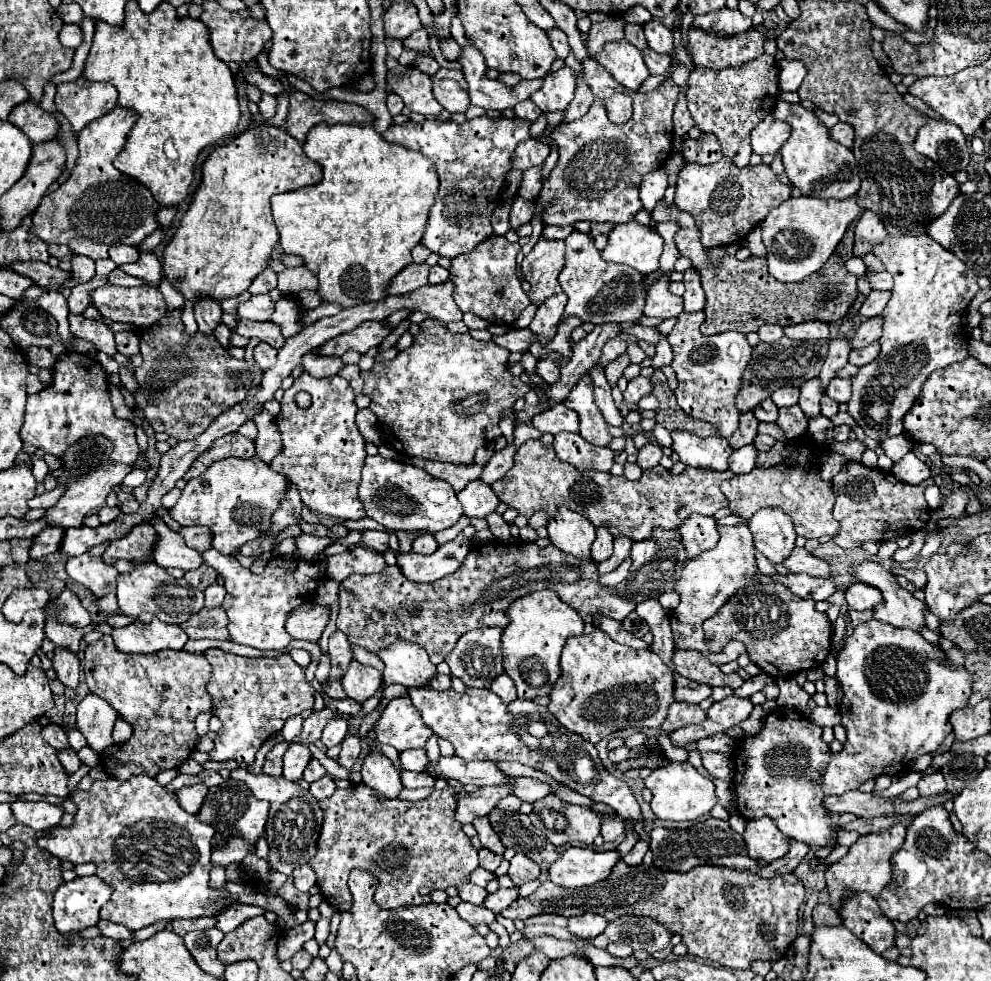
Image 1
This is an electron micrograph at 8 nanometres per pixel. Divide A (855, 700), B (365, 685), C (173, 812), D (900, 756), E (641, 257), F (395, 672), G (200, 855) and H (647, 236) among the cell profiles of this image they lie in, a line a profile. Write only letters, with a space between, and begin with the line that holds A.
A D
B
C G
E H
F

